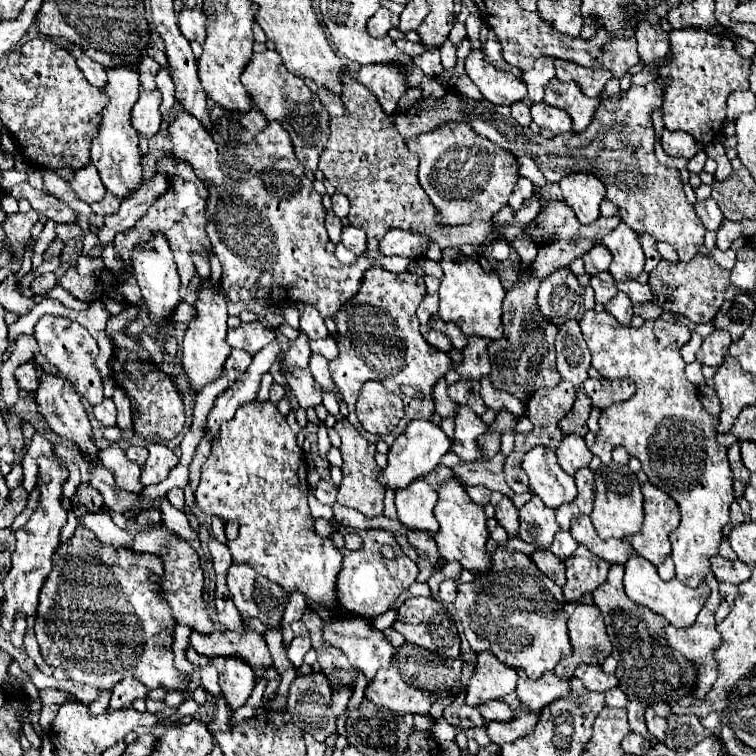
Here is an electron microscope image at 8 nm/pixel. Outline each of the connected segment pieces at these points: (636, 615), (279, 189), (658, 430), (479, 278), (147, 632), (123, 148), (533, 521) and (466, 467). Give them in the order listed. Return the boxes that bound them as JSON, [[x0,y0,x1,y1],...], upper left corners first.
[[592,564,696,702],[168,112,411,316],[580,310,734,588],[438,248,506,340],[34,524,188,690],[90,64,142,198],[518,496,560,548],[452,454,516,498]]

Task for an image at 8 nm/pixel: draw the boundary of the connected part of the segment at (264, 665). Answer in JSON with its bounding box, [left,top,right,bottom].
[190,632,272,682]

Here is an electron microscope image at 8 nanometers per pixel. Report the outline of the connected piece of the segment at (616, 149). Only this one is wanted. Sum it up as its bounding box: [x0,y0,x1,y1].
[392,80,706,262]

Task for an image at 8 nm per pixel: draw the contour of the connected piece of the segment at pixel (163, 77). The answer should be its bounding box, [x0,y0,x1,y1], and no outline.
[156,66,176,116]

